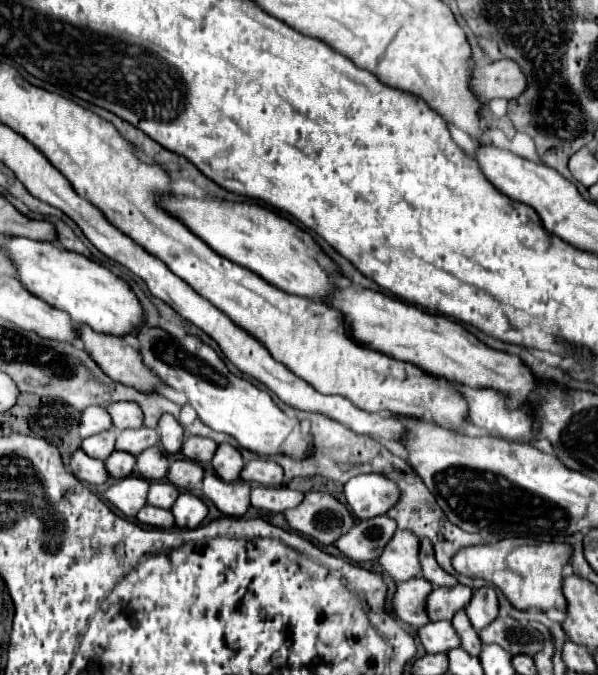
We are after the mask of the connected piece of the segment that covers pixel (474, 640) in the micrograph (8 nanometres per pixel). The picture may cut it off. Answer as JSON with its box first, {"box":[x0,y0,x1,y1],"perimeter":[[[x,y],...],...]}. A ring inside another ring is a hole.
{"box":[452,610,482,656],"perimeter":[[[464,610],[458,612],[458,616],[454,616],[452,626],[456,628],[456,632],[458,632],[460,640],[462,640],[462,648],[464,648],[466,652],[470,652],[472,656],[480,656],[480,652],[482,652],[480,636],[478,636],[478,632],[472,628],[472,624],[470,624],[470,620],[468,620],[468,616],[466,616]]]}

